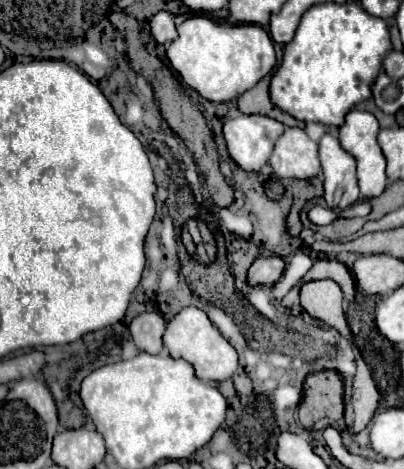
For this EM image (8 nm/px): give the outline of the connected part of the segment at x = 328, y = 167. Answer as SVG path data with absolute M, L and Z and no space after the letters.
M325 134L319 142L319 158L321 158L321 168L325 176L325 202L329 208L333 208L333 192L337 188L345 188L341 208L347 208L355 204L361 198L355 168L357 162L355 158L343 150L339 140L333 134Z

